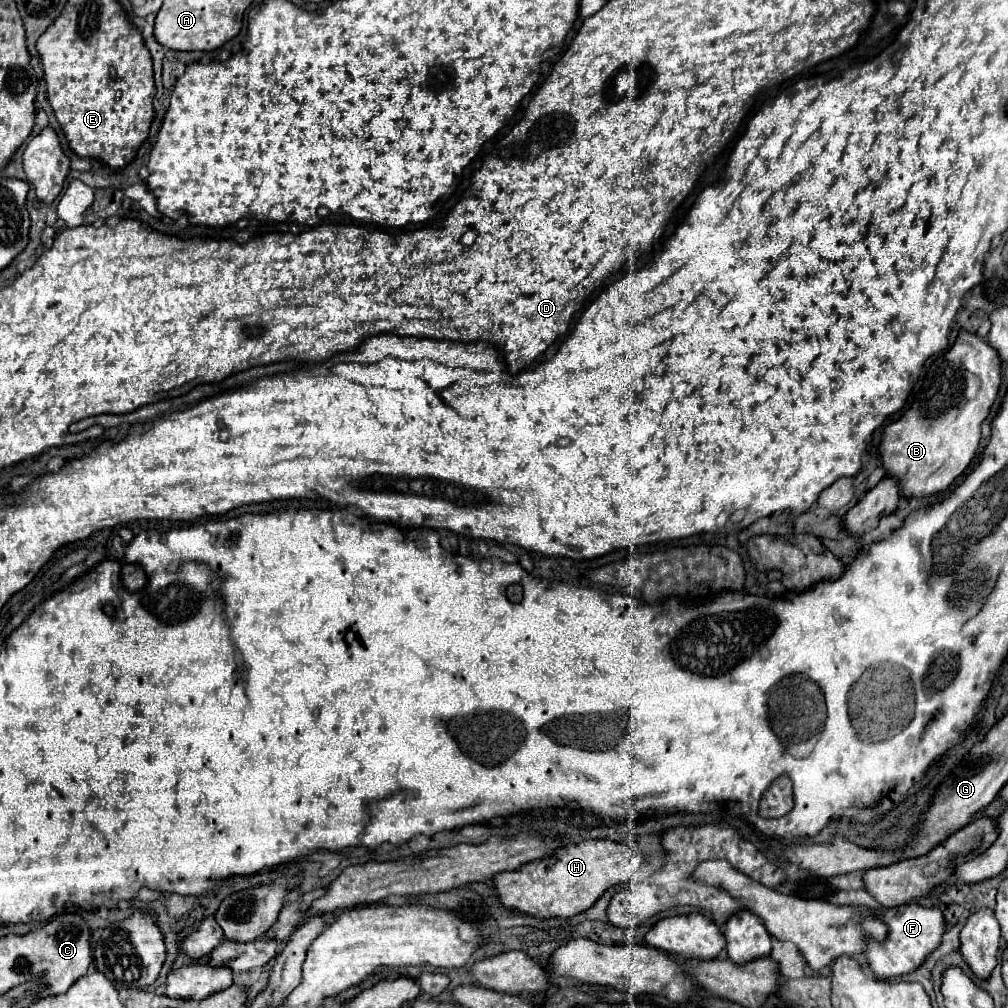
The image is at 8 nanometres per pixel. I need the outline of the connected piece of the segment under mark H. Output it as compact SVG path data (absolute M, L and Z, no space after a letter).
M588 839L576 845L560 849L556 855L526 863L512 873L500 873L494 877L502 905L518 909L536 917L572 917L588 907L610 887L628 883L638 863L646 863L644 857L624 843L608 839Z

